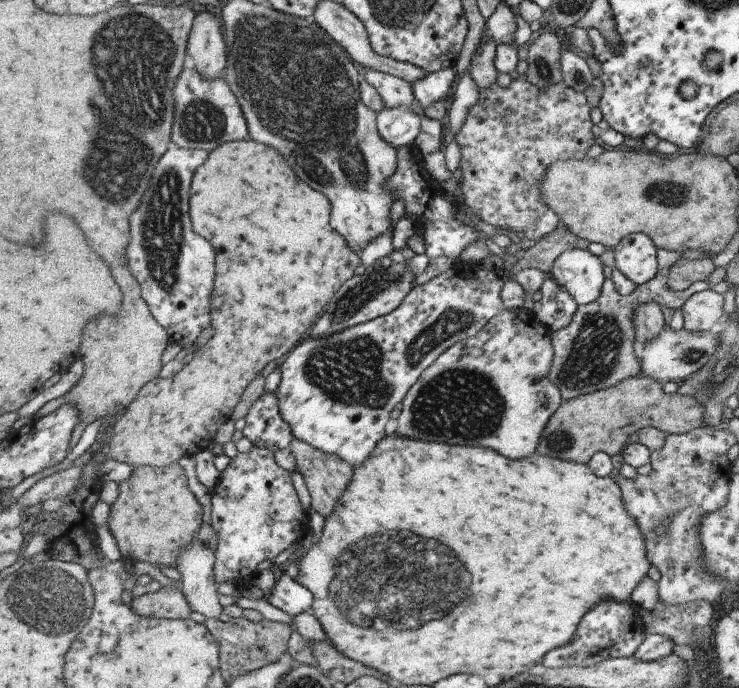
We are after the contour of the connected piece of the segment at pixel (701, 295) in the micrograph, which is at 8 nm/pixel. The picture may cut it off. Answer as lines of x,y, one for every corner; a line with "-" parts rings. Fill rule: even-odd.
707,288
689,296
679,310
683,318
683,329
693,332
708,331
723,314
723,297

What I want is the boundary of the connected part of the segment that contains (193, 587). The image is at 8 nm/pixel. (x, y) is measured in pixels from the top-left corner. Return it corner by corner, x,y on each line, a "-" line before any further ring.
212,523
202,524
201,530
193,538
193,544
181,552
181,558
177,558
176,570
181,574
185,598
193,612
197,612
205,618
221,618
223,604
219,602
215,572
215,554
219,548
219,536
215,532

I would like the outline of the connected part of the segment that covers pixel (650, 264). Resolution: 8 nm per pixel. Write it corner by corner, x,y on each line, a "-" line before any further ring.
645,233
626,236
614,251
614,267
636,285
655,276
655,244

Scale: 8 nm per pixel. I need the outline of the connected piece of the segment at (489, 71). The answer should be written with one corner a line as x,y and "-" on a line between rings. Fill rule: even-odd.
484,29
476,48
469,74
480,88
491,88
497,82
499,70
497,70
495,62
497,47
493,40
493,34
488,29
-
483,42
487,42
487,44
483,44

